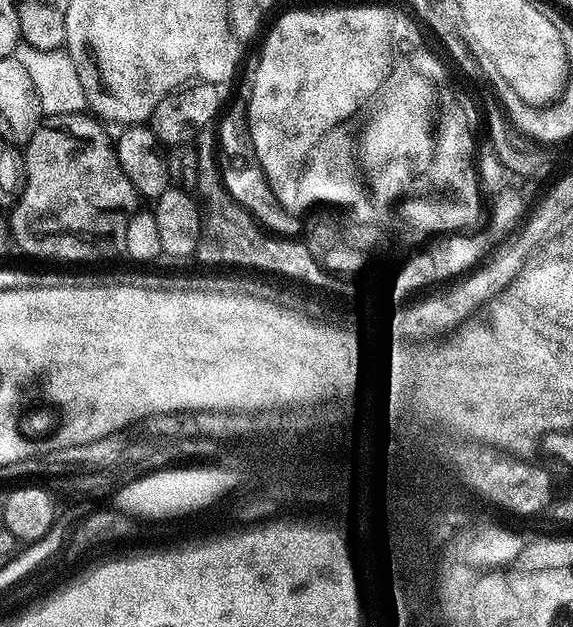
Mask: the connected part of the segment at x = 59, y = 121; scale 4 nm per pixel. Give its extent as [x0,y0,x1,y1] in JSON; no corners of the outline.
[7,114,138,260]

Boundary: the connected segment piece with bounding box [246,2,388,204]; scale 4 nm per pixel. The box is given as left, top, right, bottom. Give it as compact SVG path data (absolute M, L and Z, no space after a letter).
M368 2L362 5L359 11L348 12L303 13L300 8L300 15L291 14L287 19L281 20L279 28L273 32L271 40L263 42L260 48L260 61L257 62L256 73L252 76L252 89L246 92L248 132L255 163L266 174L270 190L274 190L280 204L283 200L292 200L292 176L296 176L296 164L303 164L300 156L304 156L304 152L308 152L308 148L312 148L312 143L315 142L318 133L324 132L324 128L328 128L328 124L336 124L336 120L340 120L340 116L352 112L357 101L367 96L377 84L380 84L381 77L384 76L385 68L388 66L388 32L383 29L379 13L380 8Z

